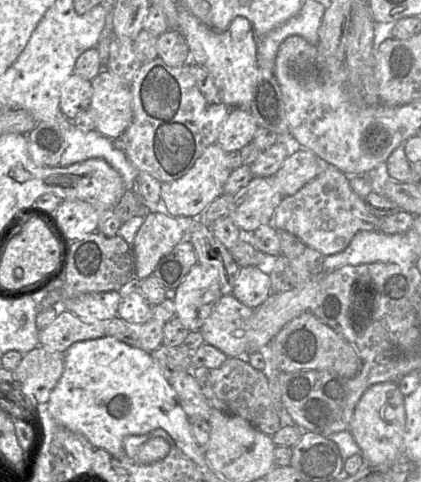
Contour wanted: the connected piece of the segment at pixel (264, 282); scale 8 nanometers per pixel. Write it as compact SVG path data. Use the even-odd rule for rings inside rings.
M256 266L240 267L232 295L252 309L261 306L273 293L269 274Z

